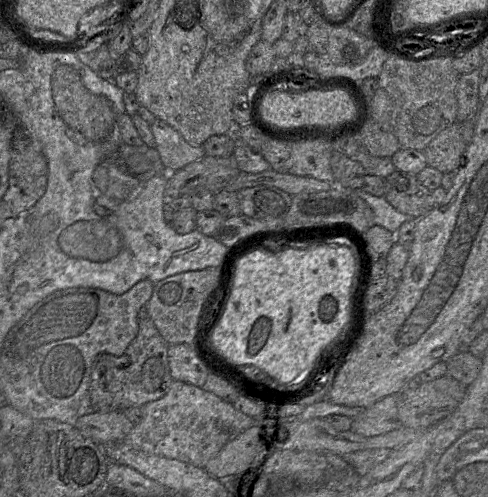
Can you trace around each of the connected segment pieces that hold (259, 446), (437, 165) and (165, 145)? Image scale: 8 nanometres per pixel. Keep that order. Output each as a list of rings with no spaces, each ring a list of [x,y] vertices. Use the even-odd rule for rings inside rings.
[[[251,427],[229,440],[204,469],[219,480],[241,477],[249,469],[260,468],[268,455],[263,428]]]
[[[454,123],[440,132],[423,151],[427,165],[440,172],[456,172],[462,165],[467,143],[461,135],[462,123]]]
[[[156,119],[150,125],[164,169],[174,173],[186,165],[205,157],[202,146],[189,144],[174,128]]]

